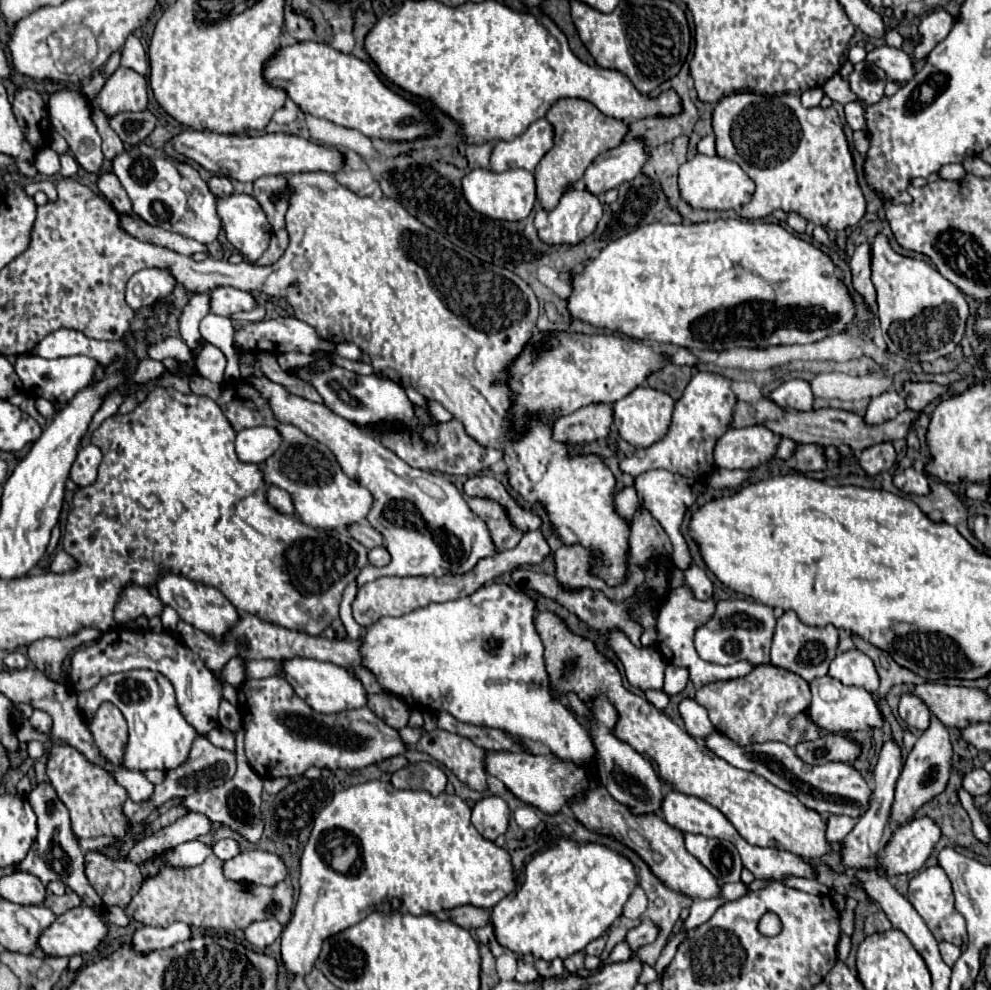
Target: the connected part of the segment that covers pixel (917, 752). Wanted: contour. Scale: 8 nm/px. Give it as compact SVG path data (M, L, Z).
M931 714L931 722L929 728L921 732L921 736L917 738L913 750L909 752L905 766L899 774L897 786L895 786L895 800L891 806L891 816L889 816L889 828L895 830L901 824L905 824L907 820L911 820L915 816L915 812L929 800L933 800L937 794L941 794L949 782L949 772L951 772L951 762L953 758L953 746L951 746L951 738L947 728L939 722L939 718L935 718Z

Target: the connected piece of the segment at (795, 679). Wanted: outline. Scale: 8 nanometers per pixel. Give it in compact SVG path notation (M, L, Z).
M771 664L755 666L753 672L743 678L705 684L697 690L695 700L707 708L717 732L731 738L739 746L773 740L797 746L799 742L819 738L819 726L807 718L807 706L811 702L809 684L797 674Z

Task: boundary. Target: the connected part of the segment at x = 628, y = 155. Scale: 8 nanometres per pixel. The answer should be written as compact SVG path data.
M643 138L621 142L619 146L603 152L591 162L579 186L599 196L601 192L607 192L623 182L633 180L641 172L645 162L647 146Z

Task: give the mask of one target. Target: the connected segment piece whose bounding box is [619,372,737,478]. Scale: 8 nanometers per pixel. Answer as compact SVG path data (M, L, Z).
M697 372L687 384L683 396L675 404L675 412L673 412L673 420L667 436L649 448L635 450L631 458L625 458L619 462L619 468L631 476L639 476L655 468L683 474L687 478L709 476L715 470L713 446L731 428L735 402L737 398L731 392L731 380L711 372Z

